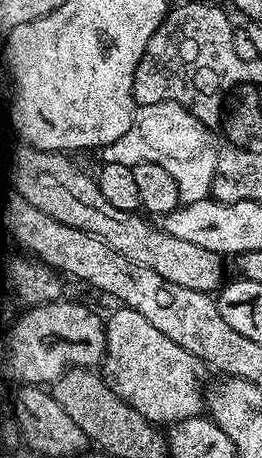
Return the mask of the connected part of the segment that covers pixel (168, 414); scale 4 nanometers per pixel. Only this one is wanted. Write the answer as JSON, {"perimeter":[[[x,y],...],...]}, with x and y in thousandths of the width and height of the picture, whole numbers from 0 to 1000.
{"perimeter":[[[469,666],[447,668],[447,679],[412,697],[412,749],[427,764],[443,766],[443,836],[435,834],[435,852],[462,871],[477,871],[511,895],[542,902],[542,910],[557,910],[584,928],[626,928],[611,924],[641,924],[637,928],[668,928],[695,921],[698,915],[740,915],[775,908],[786,897],[786,880],[779,889],[779,810],[786,801],[767,786],[744,775],[729,775],[710,762],[695,762],[695,753],[679,753],[607,718],[588,718],[588,710],[573,710],[573,701],[557,701],[557,692],[542,692],[542,683],[527,683],[511,675]]]}

